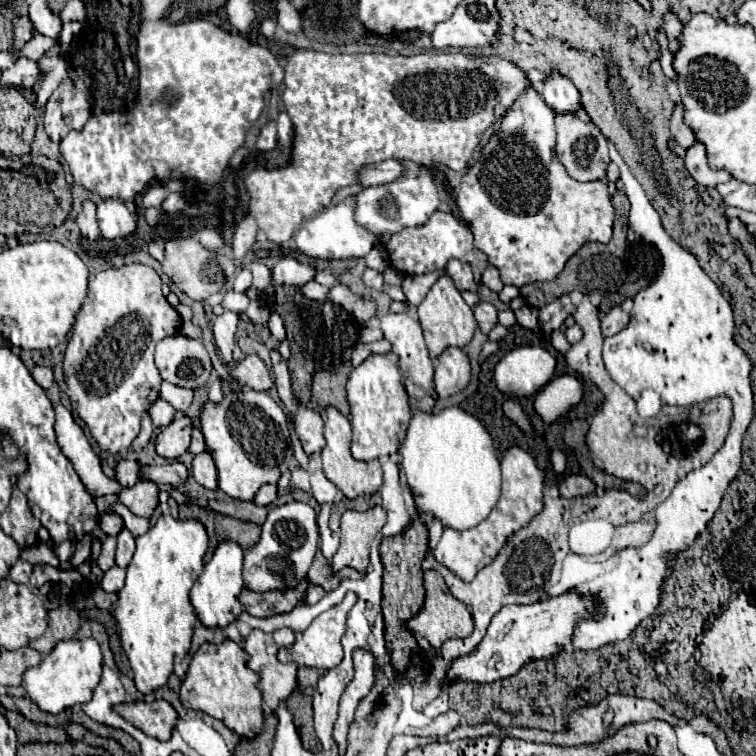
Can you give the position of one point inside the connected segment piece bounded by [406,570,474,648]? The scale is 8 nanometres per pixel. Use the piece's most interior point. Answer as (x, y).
(442, 616)

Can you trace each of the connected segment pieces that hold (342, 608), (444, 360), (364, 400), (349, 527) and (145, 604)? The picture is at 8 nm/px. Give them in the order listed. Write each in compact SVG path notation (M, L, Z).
M346 592L344 600L336 606L332 606L330 610L322 612L318 618L312 620L312 624L296 638L296 642L288 648L280 648L278 650L278 660L280 662L296 662L296 664L304 664L304 666L312 666L318 670L330 670L334 666L338 666L342 662L342 644L340 644L340 636L344 634L344 620L348 610L356 604L356 594L354 592Z
M446 348L438 356L434 372L434 388L440 398L462 392L470 382L470 360L460 348Z
M392 352L374 354L354 368L348 378L348 402L352 412L352 456L356 460L370 462L374 458L394 454L406 436L406 428L414 412L412 398L398 370L398 356Z
M375 506L366 512L346 510L342 514L342 532L340 548L332 558L332 568L338 572L344 566L352 566L358 572L364 572L370 564L370 542L386 523L387 514L381 506Z
M160 516L146 534L136 536L136 552L126 570L126 584L112 606L120 626L122 648L142 694L164 686L174 662L180 662L190 650L198 618L188 594L204 570L206 548L208 534L198 520Z

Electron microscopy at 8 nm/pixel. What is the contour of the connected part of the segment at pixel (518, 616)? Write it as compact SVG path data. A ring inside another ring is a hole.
M572 592L560 594L546 602L536 602L530 606L504 606L490 622L482 642L466 656L452 660L446 680L464 680L464 682L496 682L516 674L528 660L552 658L564 644L570 642L576 628L576 620L584 616L596 616L592 612L590 598L578 598Z

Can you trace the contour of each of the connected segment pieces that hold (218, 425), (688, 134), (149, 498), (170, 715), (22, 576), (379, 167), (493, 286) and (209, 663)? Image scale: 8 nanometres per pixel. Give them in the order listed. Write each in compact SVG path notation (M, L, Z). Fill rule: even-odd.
M246 388L242 392L226 392L222 402L206 402L200 414L202 434L206 440L206 450L212 454L218 468L218 488L236 500L252 500L262 484L276 484L280 474L288 470L288 464L294 462L292 442L288 432L288 420L282 408L266 394Z
M674 108L674 114L672 114L672 118L670 118L670 132L672 132L674 140L676 140L684 150L688 150L690 146L696 144L696 138L694 138L694 132L684 124L682 114L684 114L682 108Z
M136 482L132 488L120 490L118 500L136 516L150 518L158 506L158 486L152 482Z
M138 700L116 704L114 712L118 712L124 720L140 728L144 734L154 736L158 740L168 740L176 726L176 710L166 700Z
M18 558L16 560L16 564L10 568L10 572L8 572L8 580L12 580L12 582L18 582L18 584L28 584L28 578L30 578L30 572L32 572L32 564L28 564L26 560L22 560L22 558Z
M384 160L378 164L366 164L358 172L358 182L362 186L380 186L396 180L402 174L402 166L398 160Z
M488 266L484 272L482 272L482 284L488 286L492 292L500 292L504 288L502 280L500 280L500 274L498 274L498 268L496 266Z
M232 640L222 644L206 642L192 656L186 676L180 686L180 702L184 708L202 710L218 720L222 720L240 738L254 738L262 728L262 696L256 688L258 676L248 668L248 654L244 648Z

